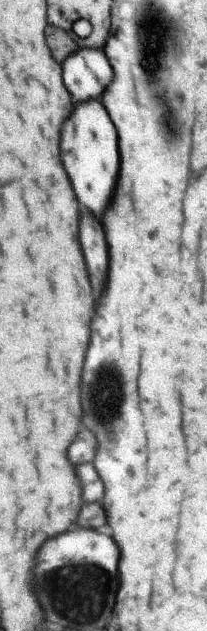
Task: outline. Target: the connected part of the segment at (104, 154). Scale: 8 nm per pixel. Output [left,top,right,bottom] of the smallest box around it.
[61,101,121,215]

